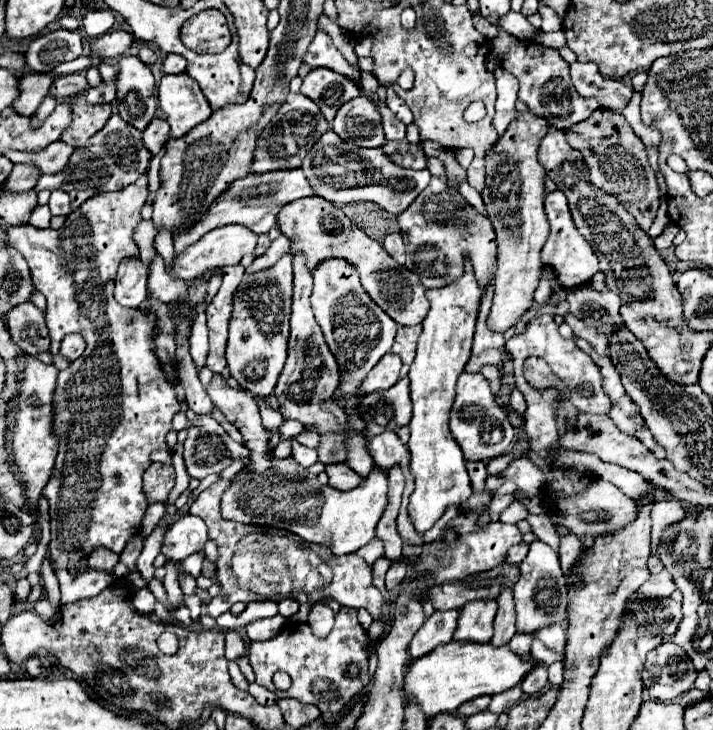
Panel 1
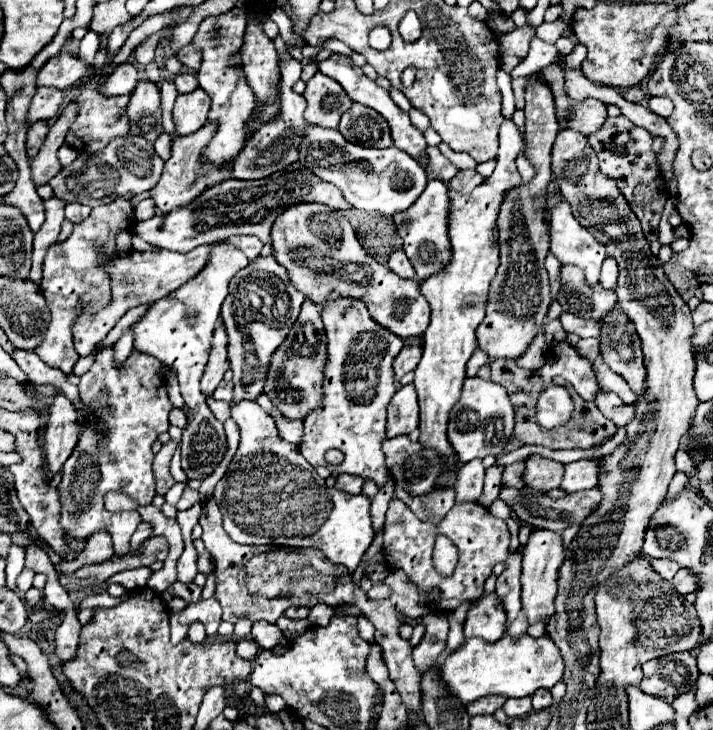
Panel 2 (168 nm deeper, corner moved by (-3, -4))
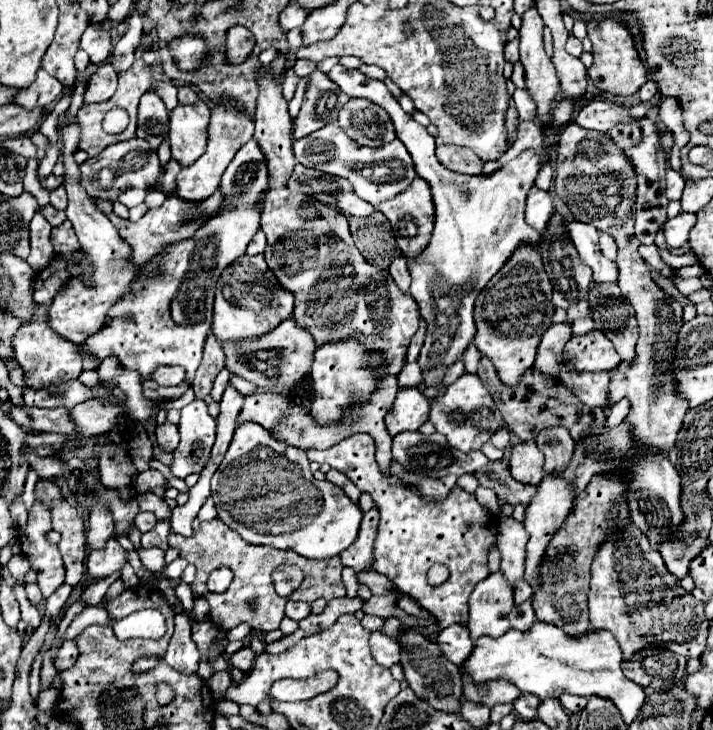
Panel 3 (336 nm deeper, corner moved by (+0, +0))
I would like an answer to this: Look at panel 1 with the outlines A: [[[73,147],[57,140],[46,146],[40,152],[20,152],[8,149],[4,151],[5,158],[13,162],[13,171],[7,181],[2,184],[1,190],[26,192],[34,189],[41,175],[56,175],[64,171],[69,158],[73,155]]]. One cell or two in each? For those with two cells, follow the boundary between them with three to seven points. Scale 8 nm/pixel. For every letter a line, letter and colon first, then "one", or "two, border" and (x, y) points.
A: two, border (14, 165), (17, 163), (29, 163), (41, 174)

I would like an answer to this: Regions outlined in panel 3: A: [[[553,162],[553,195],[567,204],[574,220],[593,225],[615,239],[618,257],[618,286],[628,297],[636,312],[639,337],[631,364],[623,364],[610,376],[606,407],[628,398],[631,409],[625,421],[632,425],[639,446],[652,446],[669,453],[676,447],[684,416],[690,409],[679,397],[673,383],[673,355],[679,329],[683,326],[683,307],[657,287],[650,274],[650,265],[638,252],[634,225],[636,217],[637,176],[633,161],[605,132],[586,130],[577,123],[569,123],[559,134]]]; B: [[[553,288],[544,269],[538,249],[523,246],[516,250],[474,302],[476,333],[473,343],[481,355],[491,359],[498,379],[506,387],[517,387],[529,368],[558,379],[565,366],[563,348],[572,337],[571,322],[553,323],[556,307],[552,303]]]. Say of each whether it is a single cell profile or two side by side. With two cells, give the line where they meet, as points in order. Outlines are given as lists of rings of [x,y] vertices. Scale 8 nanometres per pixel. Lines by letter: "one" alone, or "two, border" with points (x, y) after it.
A: one
B: two, border (554, 323), (541, 336), (536, 347), (534, 366)

